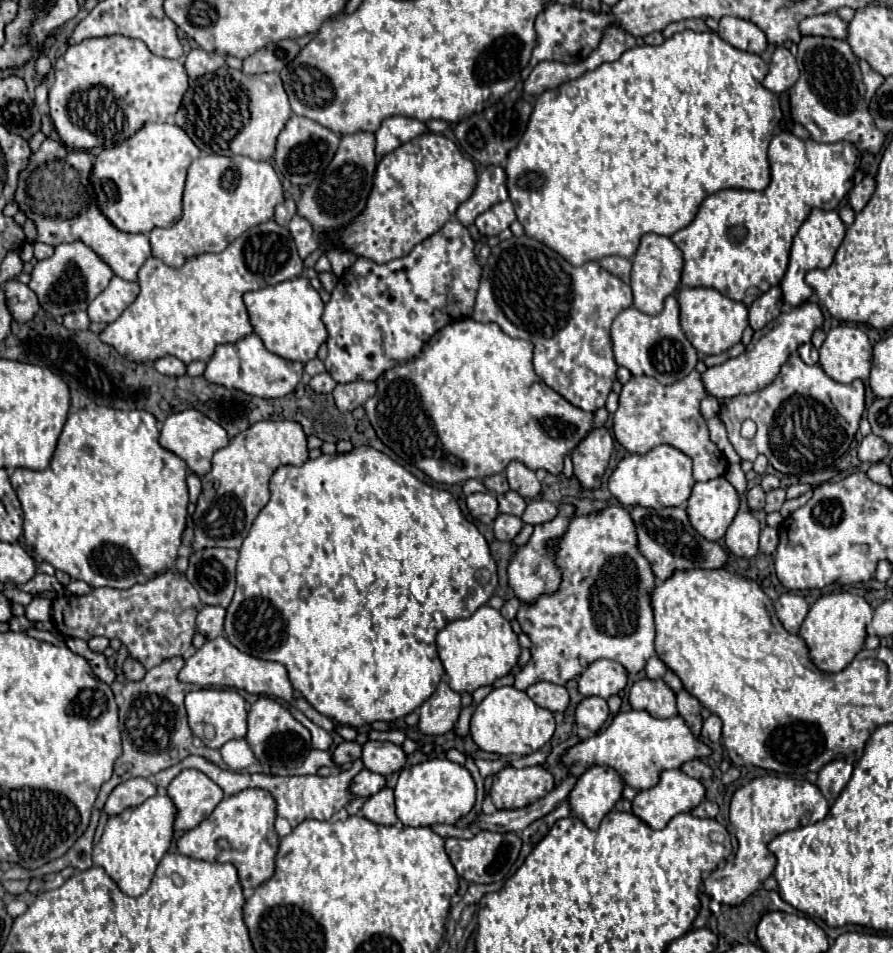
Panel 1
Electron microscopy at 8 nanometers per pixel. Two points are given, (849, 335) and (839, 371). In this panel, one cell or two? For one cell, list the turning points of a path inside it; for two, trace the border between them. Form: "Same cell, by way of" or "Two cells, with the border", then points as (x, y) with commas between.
Same cell, by way of (834, 368)

